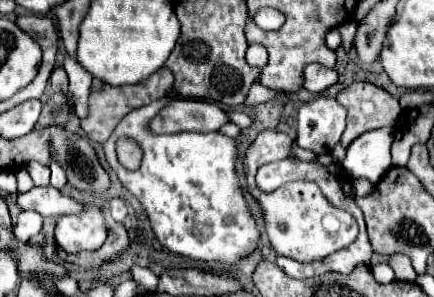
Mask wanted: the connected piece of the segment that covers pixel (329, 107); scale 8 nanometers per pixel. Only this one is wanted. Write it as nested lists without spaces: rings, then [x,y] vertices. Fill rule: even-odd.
[[[319,95],[297,111],[297,145],[315,153],[331,153],[345,131],[347,109],[333,97]]]

